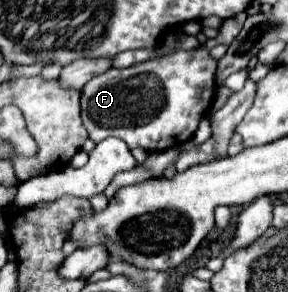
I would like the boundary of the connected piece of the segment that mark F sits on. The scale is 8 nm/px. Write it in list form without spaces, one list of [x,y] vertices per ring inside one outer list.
[[[206,46],[190,52],[170,52],[128,68],[110,68],[82,88],[80,104],[88,136],[94,142],[116,136],[122,138],[130,150],[140,146],[148,152],[182,146],[182,142],[194,136],[202,114],[212,106],[216,94],[214,72],[216,60]]]

